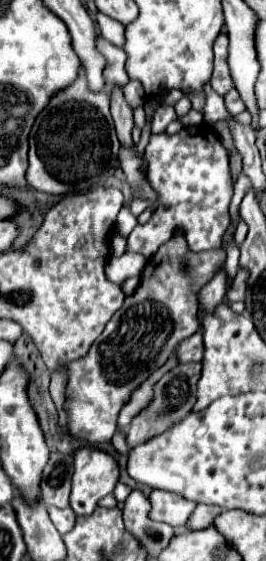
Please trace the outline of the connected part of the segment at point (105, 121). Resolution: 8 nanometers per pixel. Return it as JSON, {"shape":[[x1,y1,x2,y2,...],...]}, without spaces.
{"shape":[[102,35,96,37,96,49,106,57,106,67,104,67,104,91,88,91,88,81,84,79,84,67,80,67,78,71,78,79,66,87,64,91,58,91,48,107,44,107,44,111,40,111,40,115,36,117,32,131,30,131,30,151,28,151,28,183,36,189,36,191,44,191,50,195,64,195,72,189,78,187,80,181,84,181,86,177,90,179,92,175,98,175,98,171,106,171,106,167,112,161,112,155,116,155,118,161,118,151,120,151,120,141,116,137,114,131,114,119,110,115,110,99,112,99,112,89,114,87,124,87,130,79,124,71,124,63,126,63,126,53,108,43]]}

